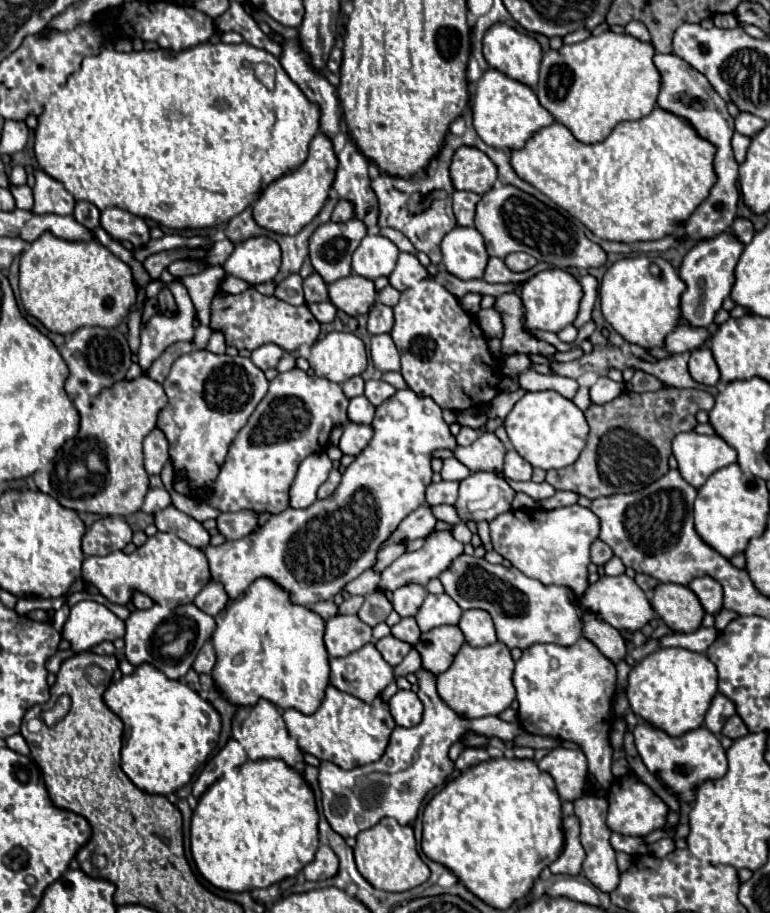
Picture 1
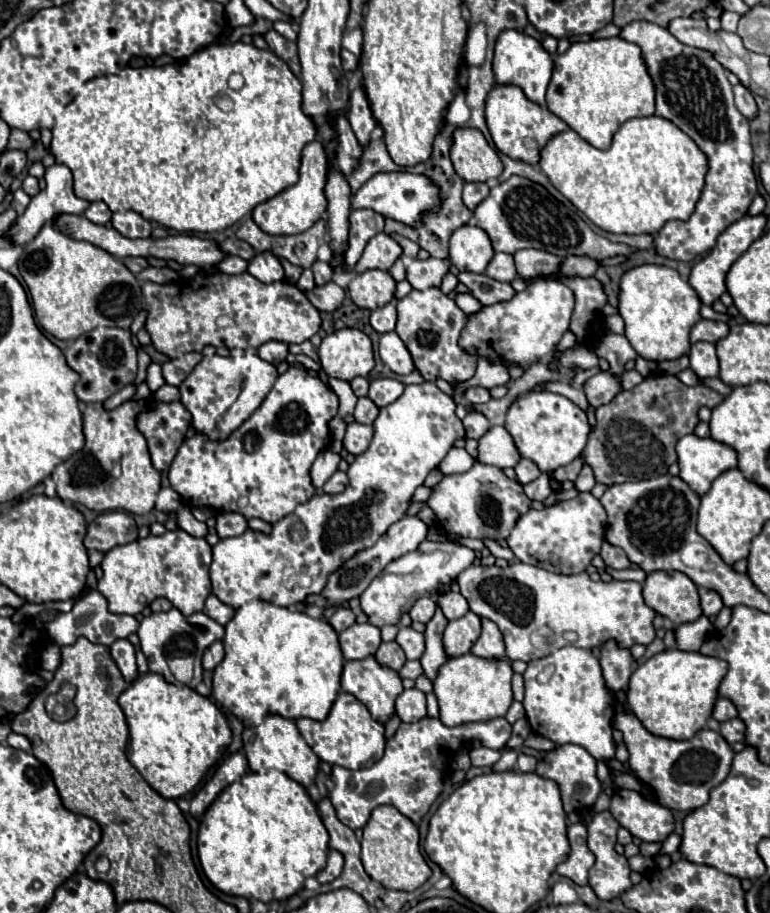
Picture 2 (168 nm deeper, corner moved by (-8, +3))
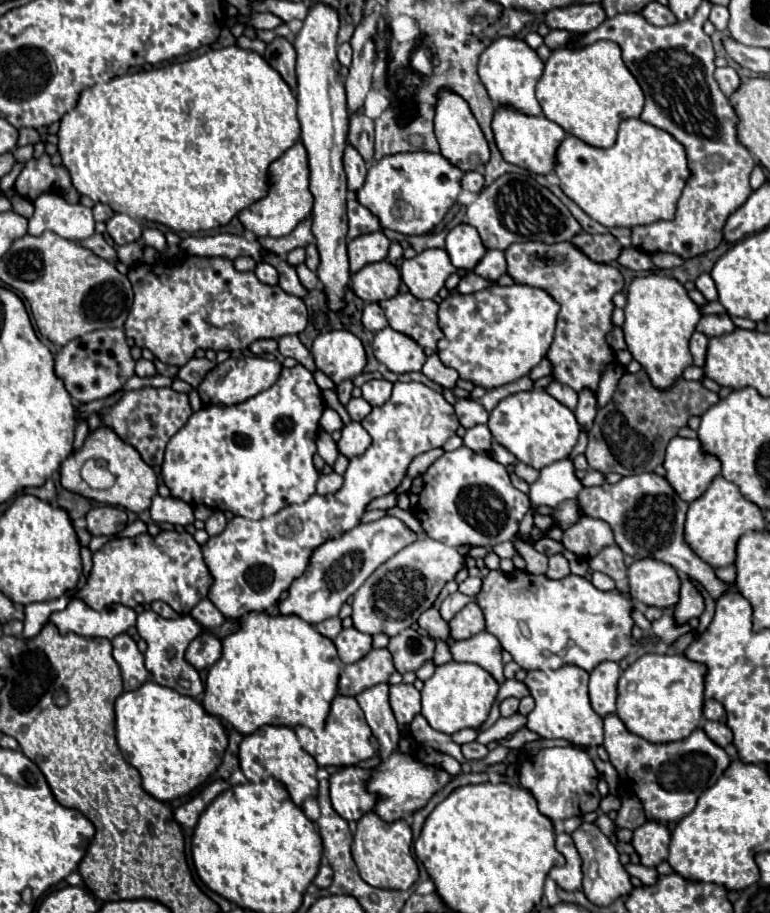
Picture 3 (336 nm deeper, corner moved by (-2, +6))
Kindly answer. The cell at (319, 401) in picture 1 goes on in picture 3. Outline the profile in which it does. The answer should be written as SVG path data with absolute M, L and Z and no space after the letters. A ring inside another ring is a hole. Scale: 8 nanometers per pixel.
M301 364L283 368L279 380L265 392L231 408L203 406L195 412L165 448L165 460L161 466L163 482L171 490L173 498L179 498L189 506L205 504L213 510L231 512L251 520L267 518L291 504L301 504L315 494L319 478L313 466L313 454L317 452L315 440L323 410L325 402L313 374Z

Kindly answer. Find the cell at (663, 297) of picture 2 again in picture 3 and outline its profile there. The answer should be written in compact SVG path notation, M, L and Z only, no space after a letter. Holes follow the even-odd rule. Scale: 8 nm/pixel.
M649 274L635 278L627 288L627 304L623 308L625 324L623 334L629 352L649 374L651 382L665 390L675 380L681 378L681 372L693 364L689 352L689 338L695 332L695 326L701 318L699 306L689 298L683 284L675 278L663 274Z

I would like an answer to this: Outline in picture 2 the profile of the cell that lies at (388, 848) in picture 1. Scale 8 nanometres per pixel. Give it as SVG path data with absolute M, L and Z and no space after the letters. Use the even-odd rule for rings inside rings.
M389 805L377 807L371 813L367 825L363 827L361 861L367 875L373 881L381 883L385 889L415 891L431 877L431 869L419 851L417 825L411 819L407 819L403 813L399 813L395 807L389 807Z

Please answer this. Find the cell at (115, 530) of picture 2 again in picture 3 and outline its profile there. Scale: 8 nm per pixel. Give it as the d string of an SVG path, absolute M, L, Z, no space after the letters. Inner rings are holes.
M99 506L87 512L87 530L91 536L115 536L127 526L127 514L121 508Z

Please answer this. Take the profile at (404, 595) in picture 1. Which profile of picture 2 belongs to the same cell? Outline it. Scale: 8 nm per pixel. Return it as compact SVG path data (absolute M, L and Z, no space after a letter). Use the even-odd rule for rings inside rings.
M431 597L419 599L419 601L413 605L413 609L409 611L411 619L413 619L413 621L421 621L421 623L429 623L431 617L433 617L433 613L435 613L435 601L433 601Z

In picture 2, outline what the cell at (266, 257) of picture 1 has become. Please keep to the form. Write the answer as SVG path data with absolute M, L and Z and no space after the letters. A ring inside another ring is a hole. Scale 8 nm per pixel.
M257 253L255 259L249 261L249 269L247 269L253 277L257 277L263 283L275 283L275 281L283 281L285 273L283 267L279 263L279 259L273 253Z

